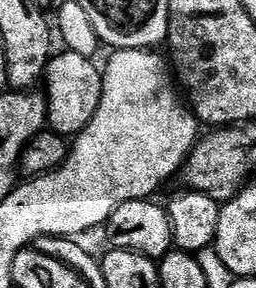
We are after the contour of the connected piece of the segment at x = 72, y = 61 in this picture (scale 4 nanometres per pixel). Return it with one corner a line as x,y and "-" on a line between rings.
62,49
46,64
44,94
46,97
46,117
49,130
63,137
77,136
92,121
102,100
102,77
100,67
88,55
72,53

